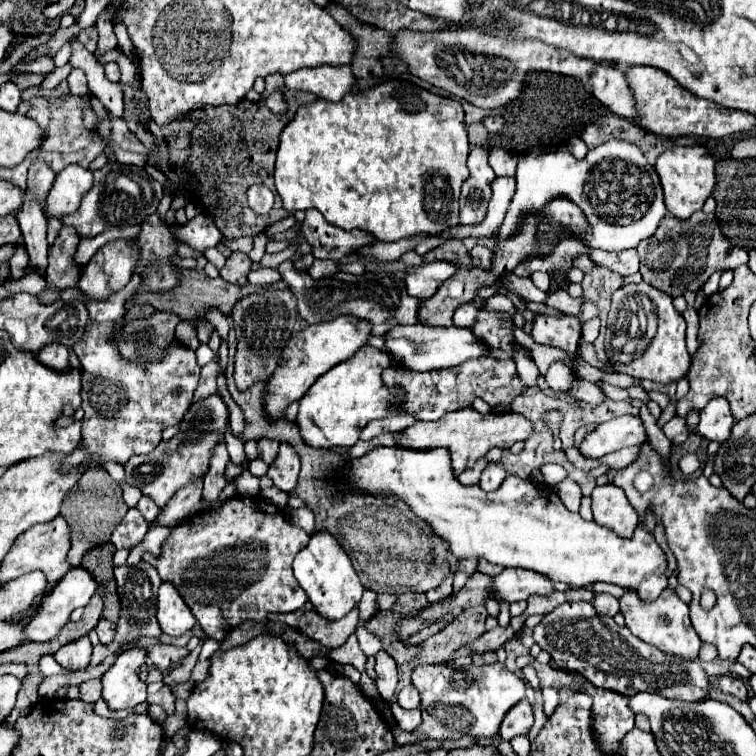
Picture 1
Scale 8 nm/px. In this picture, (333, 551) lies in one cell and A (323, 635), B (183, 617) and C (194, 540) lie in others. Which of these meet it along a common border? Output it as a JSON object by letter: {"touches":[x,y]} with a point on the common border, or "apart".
{"A":{"touches":[334,618]},"B":"apart","C":{"touches":[293,571]}}

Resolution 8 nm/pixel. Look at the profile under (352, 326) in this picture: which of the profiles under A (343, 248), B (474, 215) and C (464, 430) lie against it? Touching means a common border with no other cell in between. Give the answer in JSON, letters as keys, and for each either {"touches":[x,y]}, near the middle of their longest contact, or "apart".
{"A":"apart","B":"apart","C":"apart"}

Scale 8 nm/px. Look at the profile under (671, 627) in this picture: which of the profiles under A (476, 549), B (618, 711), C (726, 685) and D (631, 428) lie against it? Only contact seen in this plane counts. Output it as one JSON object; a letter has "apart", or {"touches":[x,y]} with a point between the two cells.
{"A":{"touches":[641,597]},"B":"apart","C":"apart","D":"apart"}

